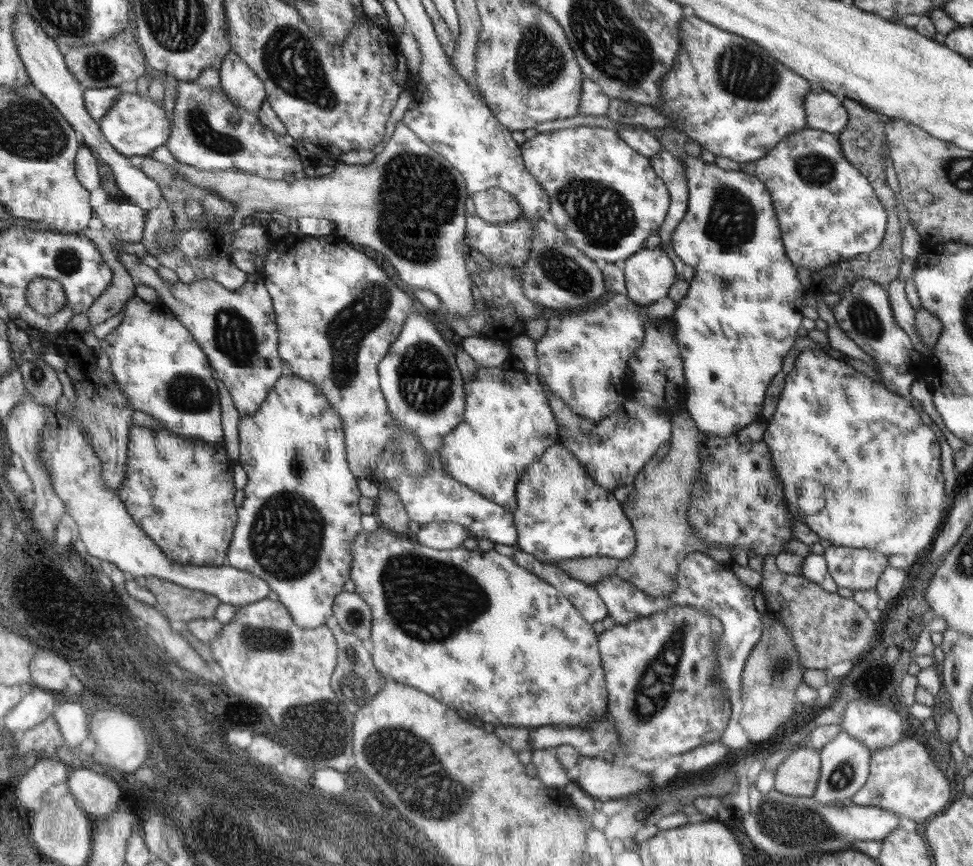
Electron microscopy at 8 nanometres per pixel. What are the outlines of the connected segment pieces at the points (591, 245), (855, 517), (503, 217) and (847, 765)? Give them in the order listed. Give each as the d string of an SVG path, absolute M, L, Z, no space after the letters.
M578 126L538 133L521 145L523 163L549 193L550 210L558 229L586 256L595 261L618 262L644 248L648 234L656 233L668 215L671 203L668 185L652 167L652 161L626 144L614 129Z
M806 350L798 355L777 408L767 421L763 440L772 449L789 514L807 524L820 539L834 545L878 550L887 558L898 554L908 557L924 550L940 528L947 494L937 434L922 423L909 399L858 372L837 354Z
M492 188L473 196L477 213L490 224L511 225L523 215L520 201L505 189Z
M842 730L841 734L828 743L819 753L821 758L820 776L812 797L820 804L835 803L846 798L852 799L868 782L872 752L860 740L850 736L848 732Z

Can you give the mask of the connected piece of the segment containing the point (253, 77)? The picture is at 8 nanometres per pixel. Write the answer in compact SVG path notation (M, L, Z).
M232 51L225 56L220 66L220 78L220 89L238 108L261 112L266 106L265 81L238 53Z

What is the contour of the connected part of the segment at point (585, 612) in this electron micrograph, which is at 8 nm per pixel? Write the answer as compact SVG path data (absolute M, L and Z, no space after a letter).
M515 548L512 558L522 568L544 578L553 588L560 590L562 596L568 597L590 624L601 622L609 615L607 605L594 586L586 585L584 581L570 576L557 565L542 563L518 548Z

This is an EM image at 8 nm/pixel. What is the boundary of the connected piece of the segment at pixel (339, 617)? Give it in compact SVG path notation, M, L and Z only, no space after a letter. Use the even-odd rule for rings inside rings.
M346 591L336 596L333 617L344 632L355 634L362 640L372 638L372 608L359 593Z

